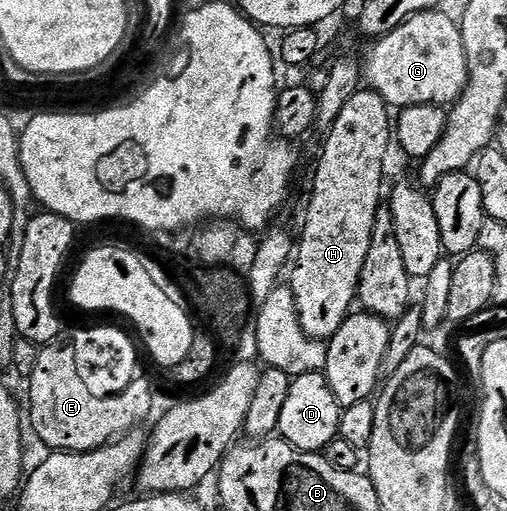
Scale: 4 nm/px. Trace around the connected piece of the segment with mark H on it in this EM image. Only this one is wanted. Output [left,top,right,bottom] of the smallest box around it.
[290,90,394,342]

